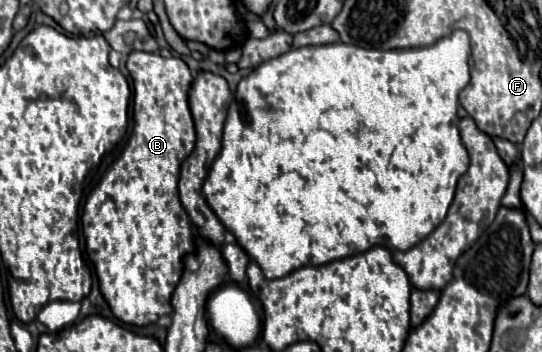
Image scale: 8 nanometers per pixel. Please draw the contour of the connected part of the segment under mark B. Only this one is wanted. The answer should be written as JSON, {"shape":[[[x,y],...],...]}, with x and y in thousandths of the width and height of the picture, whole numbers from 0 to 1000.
{"shape":[[[242,148],[234,199],[245,222],[245,381],[223,443],[197,477],[179,534],[164,551],[153,585],[149,642],[161,727],[175,750],[186,835],[208,898],[231,920],[271,926],[315,892],[312,852],[338,773],[338,727],[360,710],[352,625],[334,585],[327,540],[334,460],[360,409],[360,364],[345,295],[345,250],[356,216],[334,165],[301,165],[292,148]]]}

